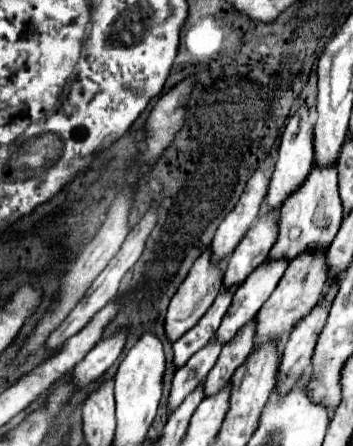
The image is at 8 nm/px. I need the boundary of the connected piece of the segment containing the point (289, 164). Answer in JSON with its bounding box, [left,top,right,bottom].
[266,105,314,205]

